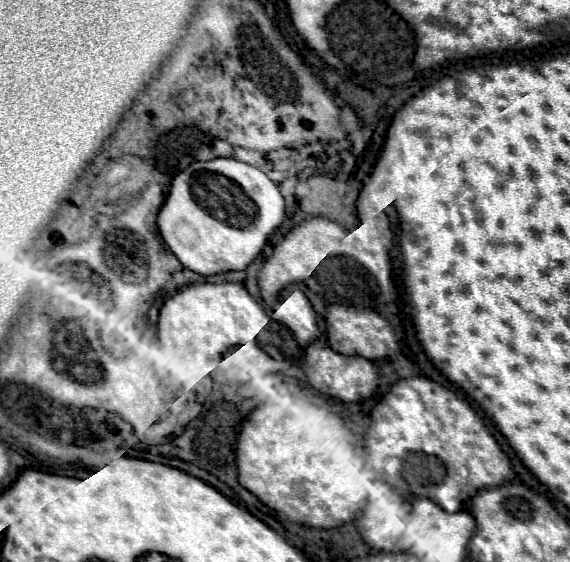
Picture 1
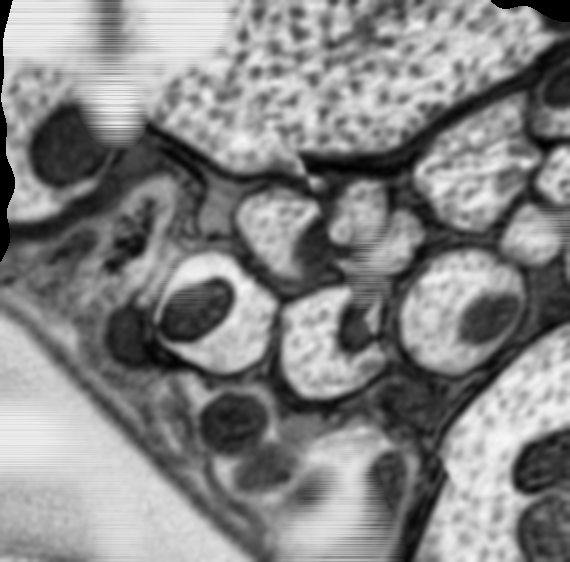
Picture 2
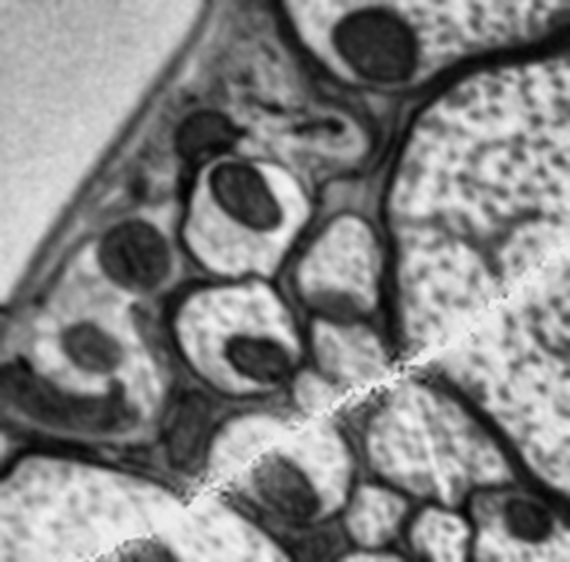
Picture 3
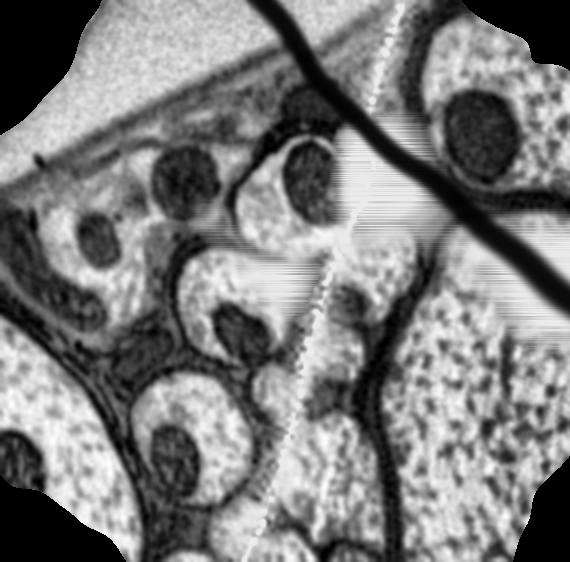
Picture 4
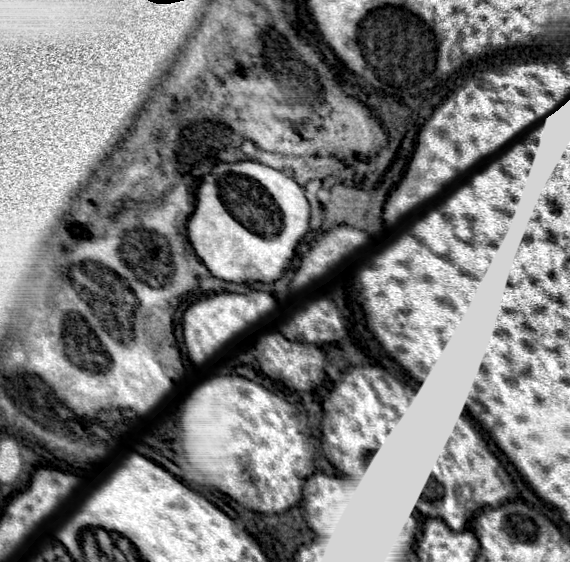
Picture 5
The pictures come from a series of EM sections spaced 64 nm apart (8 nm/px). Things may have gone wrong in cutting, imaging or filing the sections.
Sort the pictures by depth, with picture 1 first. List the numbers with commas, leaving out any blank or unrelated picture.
1, 5, 2, 4, 3

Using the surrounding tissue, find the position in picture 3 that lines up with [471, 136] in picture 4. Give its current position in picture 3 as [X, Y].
[372, 50]

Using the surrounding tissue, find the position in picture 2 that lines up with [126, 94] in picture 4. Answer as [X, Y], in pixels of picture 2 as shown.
[173, 514]

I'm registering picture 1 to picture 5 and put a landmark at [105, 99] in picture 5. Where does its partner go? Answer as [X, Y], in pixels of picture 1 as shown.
[89, 103]

